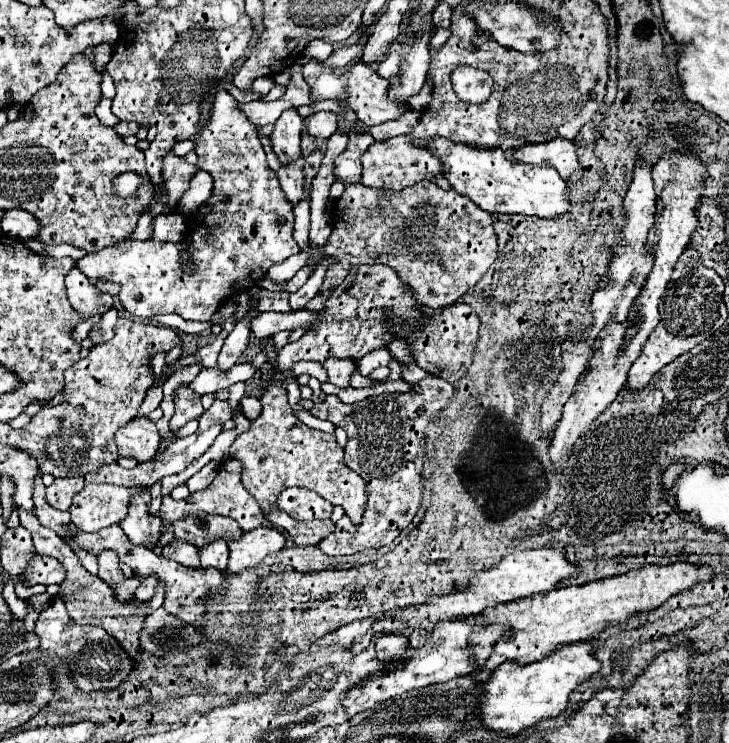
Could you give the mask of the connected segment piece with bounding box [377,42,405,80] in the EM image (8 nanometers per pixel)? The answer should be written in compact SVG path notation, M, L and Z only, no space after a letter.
M395 42L389 46L385 58L377 64L377 74L391 80L397 72L399 72L399 66L401 66L401 48L403 48L405 42Z

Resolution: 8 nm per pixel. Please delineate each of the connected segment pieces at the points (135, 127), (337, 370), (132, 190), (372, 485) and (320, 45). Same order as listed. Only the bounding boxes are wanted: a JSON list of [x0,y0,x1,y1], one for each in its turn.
[[113,122,139,138],[321,360,357,388],[113,172,141,198],[311,376,453,556],[301,40,333,64]]

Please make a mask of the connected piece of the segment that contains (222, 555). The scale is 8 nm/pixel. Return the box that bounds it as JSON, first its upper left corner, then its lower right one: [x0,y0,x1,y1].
[201,540,229,572]

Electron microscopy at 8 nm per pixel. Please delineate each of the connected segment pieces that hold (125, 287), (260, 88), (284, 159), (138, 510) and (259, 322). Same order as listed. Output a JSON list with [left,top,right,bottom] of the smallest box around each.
[[75,90,299,322],[251,76,275,98],[271,108,303,164],[119,490,161,548],[251,310,317,338]]

